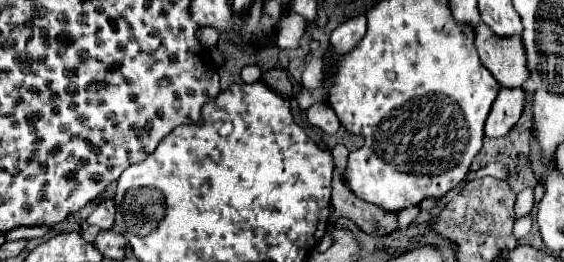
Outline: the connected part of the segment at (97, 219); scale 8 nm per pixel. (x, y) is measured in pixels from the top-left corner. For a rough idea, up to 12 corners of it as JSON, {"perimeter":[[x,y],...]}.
{"perimeter":[[104,200],[88,218],[100,230],[112,228],[116,204]]}

